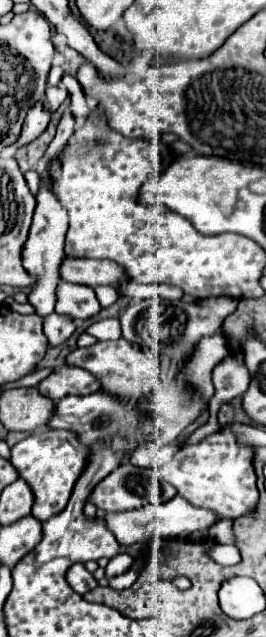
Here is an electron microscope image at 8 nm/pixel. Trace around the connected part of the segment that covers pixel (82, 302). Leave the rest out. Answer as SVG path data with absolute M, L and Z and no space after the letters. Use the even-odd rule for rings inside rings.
M61 281L57 287L57 313L71 317L73 321L85 321L95 317L103 307L99 305L95 291L85 285L73 285Z

